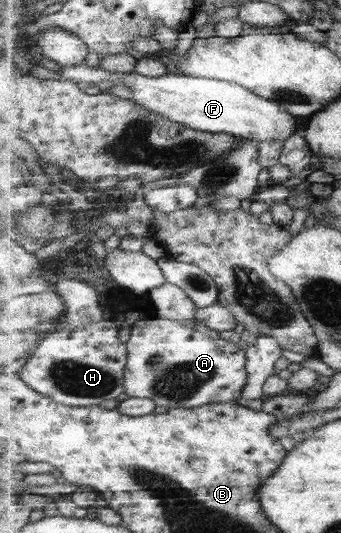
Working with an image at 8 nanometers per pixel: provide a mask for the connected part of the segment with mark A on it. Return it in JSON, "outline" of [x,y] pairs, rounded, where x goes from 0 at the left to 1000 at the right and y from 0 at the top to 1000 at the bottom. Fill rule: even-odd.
{"outline":[[[416,598],[387,614],[381,629],[381,689],[367,696],[372,745],[440,747],[457,760],[499,765],[563,767],[616,756],[669,756],[710,747],[727,719],[721,694],[724,657],[692,642],[651,636],[642,621],[613,615],[581,598],[507,602],[499,598]]]}

